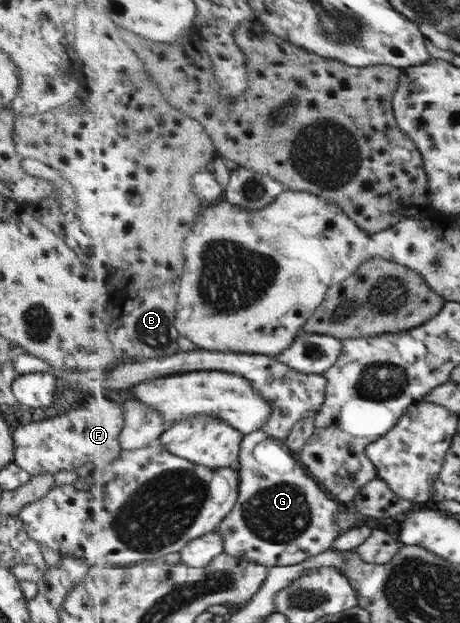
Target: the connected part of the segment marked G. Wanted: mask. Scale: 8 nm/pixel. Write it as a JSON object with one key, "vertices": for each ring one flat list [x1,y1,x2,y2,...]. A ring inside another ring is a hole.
{"vertices":[[263,429,245,435,241,447,241,457,239,458,236,469,238,469,240,474,239,498,234,509,228,514,228,517,222,520,222,523,220,523,216,529,216,532,220,532,225,539,225,553,234,557,240,556,240,559,252,561,258,565,266,566,269,569,270,567,276,566,296,566,306,562,310,557,316,557,333,549,335,541,343,534,339,524,339,515,342,507,334,501,333,497,331,499,328,497,328,492,325,490,325,487,308,473,308,469,306,469,300,462,298,456,286,445,285,441,271,436,269,432,265,432]]}

